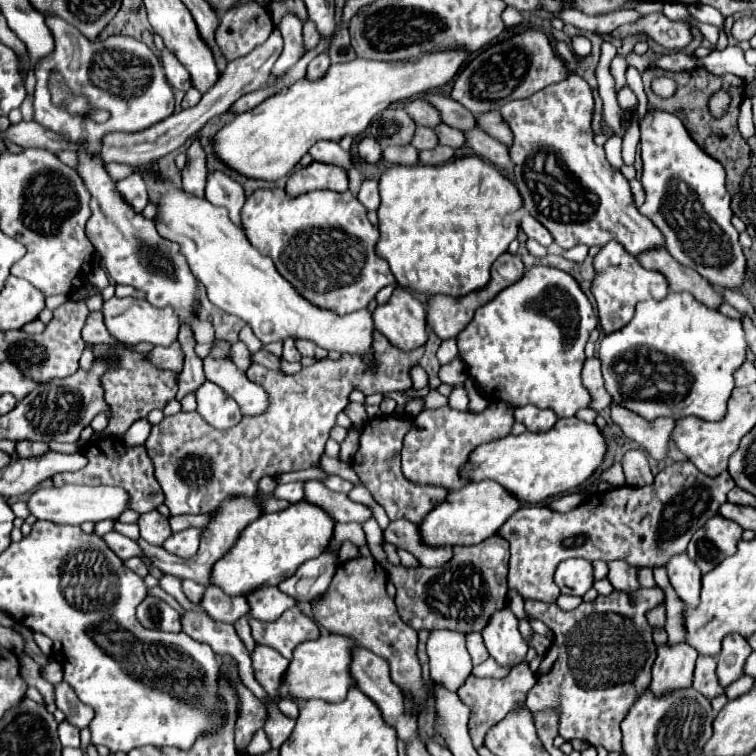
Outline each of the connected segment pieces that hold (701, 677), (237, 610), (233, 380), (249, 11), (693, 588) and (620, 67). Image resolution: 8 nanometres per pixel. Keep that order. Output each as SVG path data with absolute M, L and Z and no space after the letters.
M698 656L696 668L694 668L694 682L692 682L692 686L700 694L704 694L708 700L712 700L714 696L724 692L724 688L718 684L718 678L716 678L716 658L712 658L712 656Z
M206 588L200 606L206 610L206 614L214 620L220 622L236 622L240 616L250 612L250 606L246 602L246 598L242 596L226 596L220 588Z
M212 340L212 352L204 358L204 374L238 402L242 416L260 416L270 404L268 392L250 382L246 374L236 368L230 360L230 346L232 344L226 340Z
M248 2L234 6L220 16L216 40L226 60L236 60L252 52L258 44L266 42L272 30L274 24L268 8Z
M674 556L668 566L668 576L670 576L670 584L674 586L676 594L680 596L680 600L688 606L698 606L700 604L700 568L686 556Z
M614 58L614 60L612 60L612 76L614 76L614 80L616 80L616 90L620 90L622 84L624 84L624 72L626 72L624 58Z

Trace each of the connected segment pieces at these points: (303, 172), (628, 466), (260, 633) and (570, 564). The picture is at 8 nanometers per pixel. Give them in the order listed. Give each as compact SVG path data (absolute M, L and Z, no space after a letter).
M312 162L306 168L300 168L294 172L288 180L286 192L290 196L306 194L312 190L334 190L334 192L346 192L348 190L348 174L346 170L334 166L334 164L322 164L322 162Z
M640 450L626 452L626 456L622 460L622 468L624 468L626 484L630 484L630 486L646 486L646 484L654 482L654 474L650 472L648 458Z
M296 606L286 610L274 622L260 622L250 618L250 626L252 626L252 636L258 644L274 648L288 660L298 644L306 640L316 640L320 636L318 624L306 614L302 614Z
M568 558L556 570L556 584L562 594L584 596L594 582L594 568L590 560Z

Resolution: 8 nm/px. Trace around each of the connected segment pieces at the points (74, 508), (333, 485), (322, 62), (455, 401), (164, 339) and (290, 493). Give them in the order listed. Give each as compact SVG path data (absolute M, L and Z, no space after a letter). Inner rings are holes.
M60 486L60 488L38 488L28 498L28 510L36 520L48 520L54 524L70 524L80 526L82 522L100 522L106 518L118 518L124 510L128 510L128 494L122 488L112 486Z
M326 474L326 478L324 478L322 482L324 482L330 490L334 490L334 492L344 492L344 494L348 494L348 492L352 490L352 484L350 484L348 480L336 476L336 474Z
M322 52L308 64L306 78L308 80L318 80L318 78L322 78L326 74L328 68L330 68L330 56L328 56L328 52Z
M456 386L450 396L448 396L448 406L456 410L466 410L468 408L468 392L464 386Z
M112 296L110 300L104 300L102 304L102 316L108 332L124 344L140 344L148 342L154 346L170 346L176 340L178 334L178 316L172 308L154 308L148 300L138 300L138 298L118 298Z
M290 482L290 484L280 484L274 492L276 498L284 498L288 502L300 502L304 492L302 492L302 482Z

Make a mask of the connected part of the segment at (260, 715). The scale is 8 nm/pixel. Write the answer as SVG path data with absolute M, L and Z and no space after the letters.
M238 670L230 674L232 682L238 684L238 696L240 696L240 716L235 725L234 740L237 749L244 749L252 739L254 732L260 730L266 722L266 710L260 700L244 688L244 684L238 678Z

